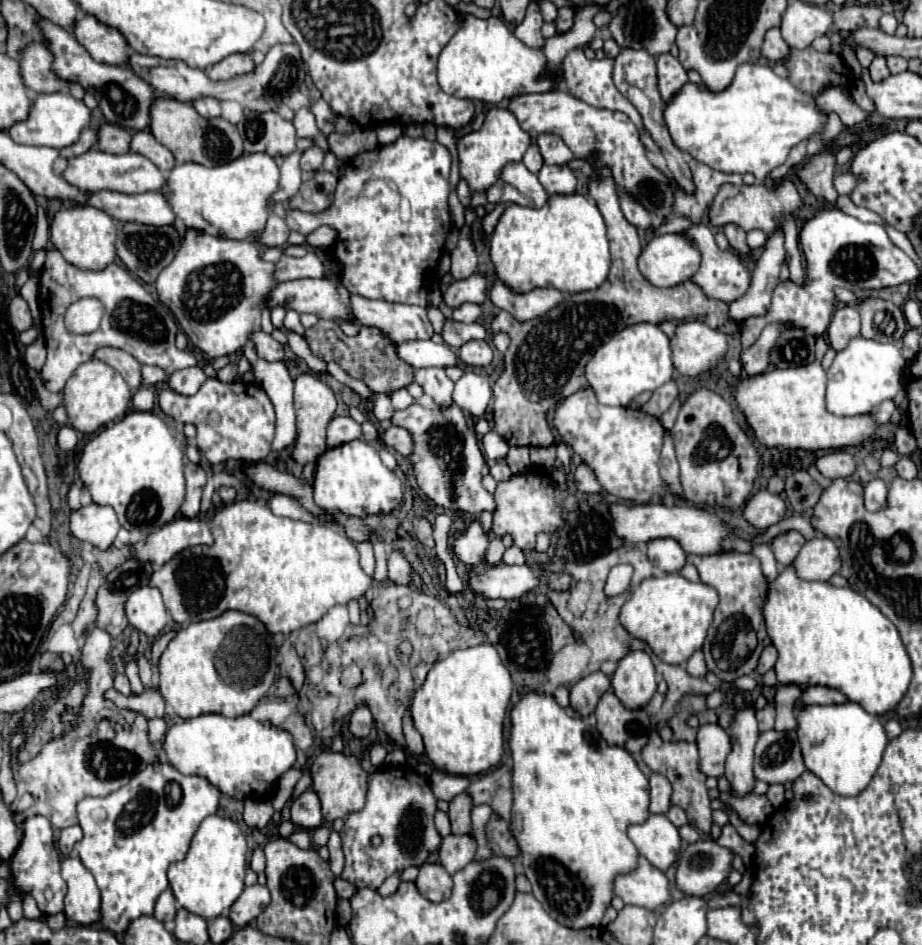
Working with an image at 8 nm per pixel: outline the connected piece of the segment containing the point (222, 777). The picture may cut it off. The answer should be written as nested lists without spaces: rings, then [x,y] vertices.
[[[200,715],[174,723],[162,743],[164,757],[182,775],[200,775],[216,785],[222,793],[244,799],[270,799],[276,781],[296,761],[292,735],[274,725],[258,723],[250,715],[228,719],[224,715]]]

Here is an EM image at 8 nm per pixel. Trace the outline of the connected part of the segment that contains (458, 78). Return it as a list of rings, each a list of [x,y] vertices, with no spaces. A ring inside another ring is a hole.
[[[465,15],[459,30],[442,49],[438,57],[438,83],[442,91],[484,103],[500,103],[520,93],[542,93],[552,89],[550,81],[536,81],[546,65],[544,49],[532,49],[514,37],[509,26],[501,18],[479,19]]]

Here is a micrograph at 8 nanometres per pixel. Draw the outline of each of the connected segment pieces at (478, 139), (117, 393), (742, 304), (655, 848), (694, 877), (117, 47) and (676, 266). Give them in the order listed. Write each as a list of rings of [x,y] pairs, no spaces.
[[[490,109],[486,113],[484,125],[476,133],[468,133],[458,141],[458,153],[460,153],[460,177],[464,177],[472,191],[486,191],[494,179],[498,179],[502,167],[510,161],[522,161],[528,145],[532,143],[532,137],[526,135],[526,131],[520,129],[516,117],[508,109]]]
[[[90,359],[82,363],[72,373],[72,377],[68,379],[64,387],[64,407],[68,413],[68,423],[80,433],[94,433],[106,423],[122,419],[128,409],[130,399],[132,399],[132,391],[128,383],[122,379],[122,375],[114,371],[114,367],[98,359]]]
[[[778,227],[766,239],[764,251],[752,269],[752,281],[748,291],[728,305],[730,321],[744,321],[746,317],[766,313],[766,307],[770,307],[772,291],[778,285],[778,275],[784,259],[784,231],[780,231]]]
[[[650,815],[646,821],[630,825],[628,837],[656,869],[666,871],[678,857],[680,835],[666,815]]]
[[[700,839],[700,841],[688,845],[680,853],[678,865],[676,865],[676,887],[684,895],[704,897],[708,893],[714,893],[724,883],[724,879],[728,877],[730,869],[732,869],[732,851],[726,849],[726,847],[720,847],[716,841]]]
[[[84,15],[82,19],[76,19],[72,35],[94,61],[120,65],[128,59],[126,39],[122,37],[122,33],[110,25],[100,23],[94,15]]]
[[[658,235],[638,257],[640,273],[656,287],[674,287],[688,281],[698,265],[698,249],[682,235]]]

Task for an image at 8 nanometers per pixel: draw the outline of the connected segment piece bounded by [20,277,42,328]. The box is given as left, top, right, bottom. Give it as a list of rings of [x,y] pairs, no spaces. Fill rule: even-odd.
[[[30,277],[24,287],[20,289],[20,295],[26,299],[30,305],[30,311],[35,320],[35,326],[39,328],[41,322],[41,313],[38,305],[38,277]]]

